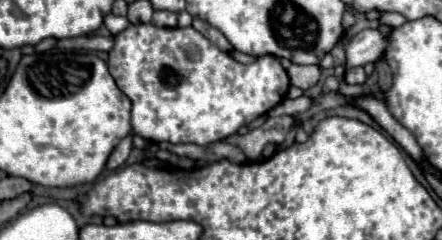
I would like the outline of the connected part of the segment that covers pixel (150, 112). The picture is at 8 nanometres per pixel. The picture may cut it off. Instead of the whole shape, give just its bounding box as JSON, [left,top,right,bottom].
[108,24,288,146]

